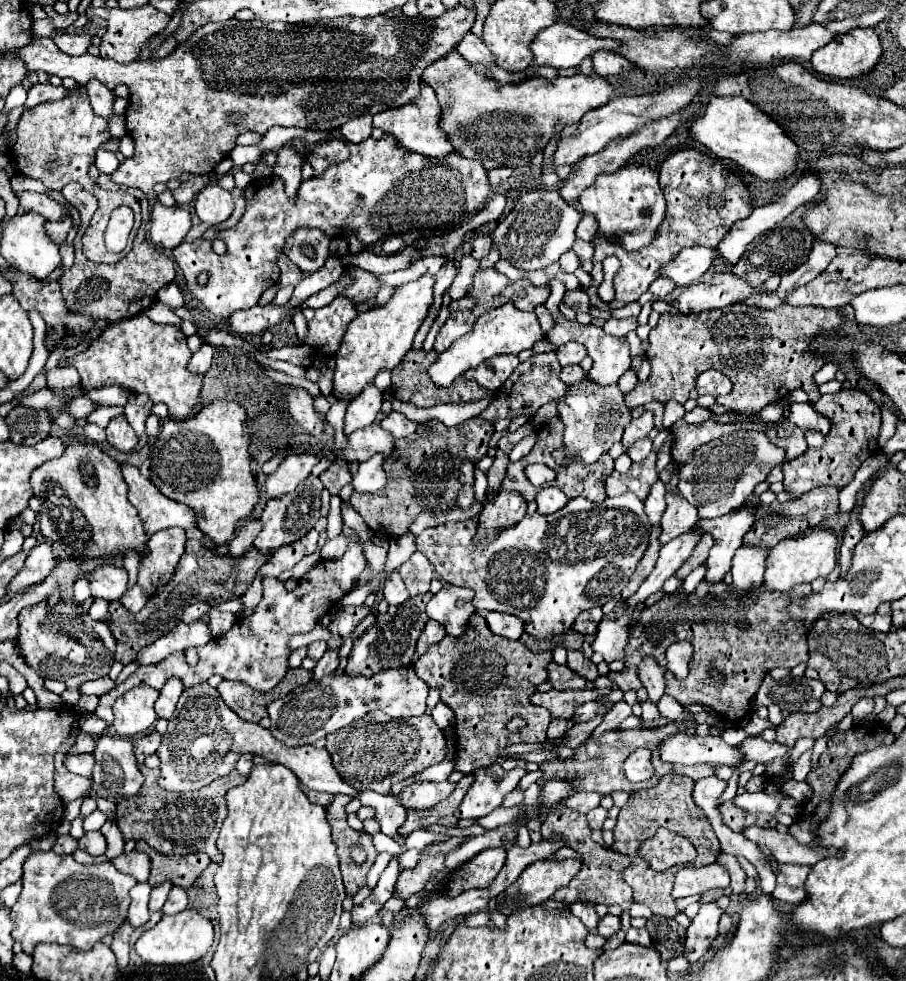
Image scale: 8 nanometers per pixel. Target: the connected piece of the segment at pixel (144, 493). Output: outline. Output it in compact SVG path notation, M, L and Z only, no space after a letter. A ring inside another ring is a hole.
M122 464L122 472L128 484L128 500L138 510L148 536L172 526L180 526L184 530L196 528L196 512L192 508L160 494L160 490L156 490L156 486L138 472L138 468Z

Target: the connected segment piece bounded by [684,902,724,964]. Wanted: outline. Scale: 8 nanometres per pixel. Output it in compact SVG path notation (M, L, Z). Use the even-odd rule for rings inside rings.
M714 902L702 904L698 914L692 918L686 930L686 944L684 944L684 958L694 964L698 962L710 948L712 940L718 934L718 920L724 914Z

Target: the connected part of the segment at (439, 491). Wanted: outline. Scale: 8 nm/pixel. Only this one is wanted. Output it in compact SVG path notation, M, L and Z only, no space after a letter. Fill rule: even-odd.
M470 418L458 426L446 428L442 422L428 422L432 436L428 438L402 438L398 440L396 454L384 464L388 482L376 494L354 492L350 504L364 518L370 530L384 534L386 538L396 538L410 532L410 524L418 514L444 514L456 506L456 496L462 482L456 478L462 462L470 460L476 464L488 452L488 442L494 432L492 424L482 418Z

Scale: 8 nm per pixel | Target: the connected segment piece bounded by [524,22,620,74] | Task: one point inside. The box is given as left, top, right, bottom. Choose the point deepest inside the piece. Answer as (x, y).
(561, 46)

